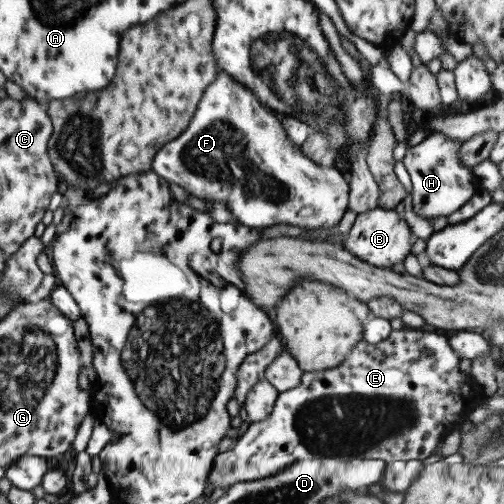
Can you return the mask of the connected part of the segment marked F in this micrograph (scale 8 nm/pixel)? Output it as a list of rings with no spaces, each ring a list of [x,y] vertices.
[[[218,70],[217,77],[205,87],[185,132],[157,150],[150,171],[168,183],[173,182],[183,187],[187,194],[195,198],[227,206],[234,220],[249,228],[290,224],[318,230],[336,226],[348,210],[347,180],[334,167],[323,167],[310,162],[301,153],[301,146],[289,140],[278,116],[258,102],[251,89],[235,81],[225,71]]]

